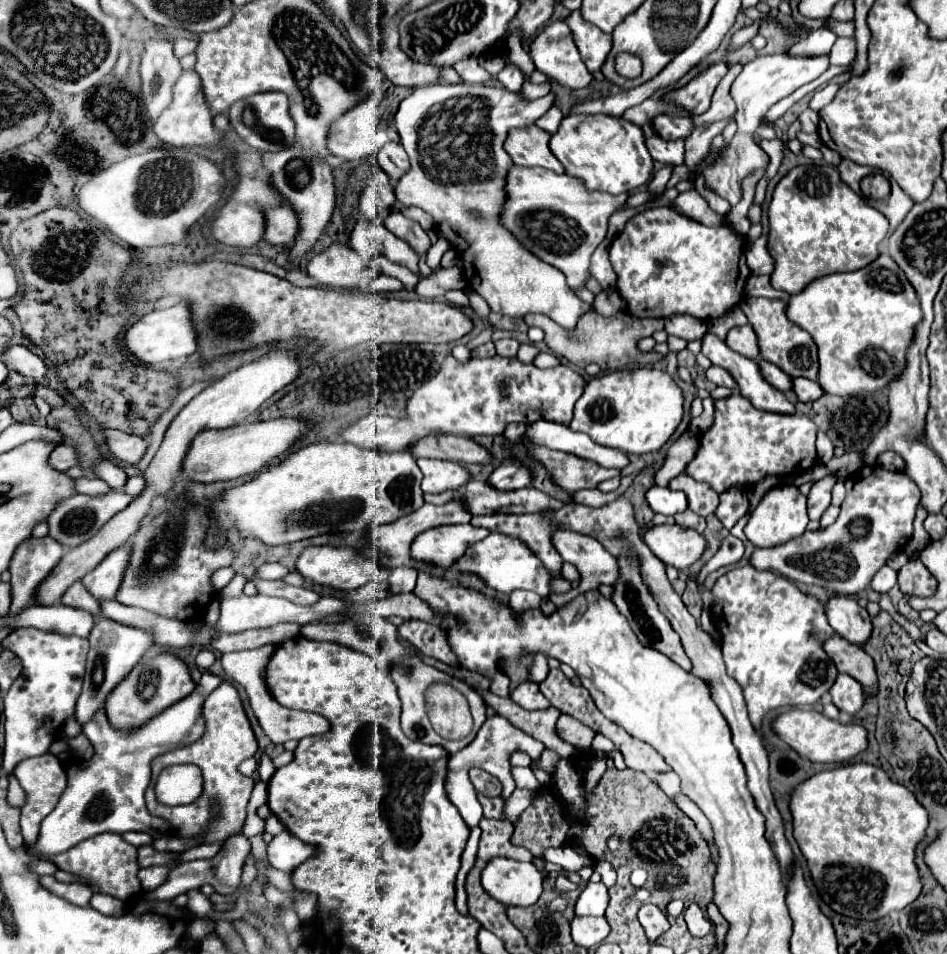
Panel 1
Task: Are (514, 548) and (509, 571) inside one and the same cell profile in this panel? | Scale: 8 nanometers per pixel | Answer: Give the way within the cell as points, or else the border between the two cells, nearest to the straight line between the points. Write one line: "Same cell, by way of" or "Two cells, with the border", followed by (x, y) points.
Same cell, by way of (509, 560)

